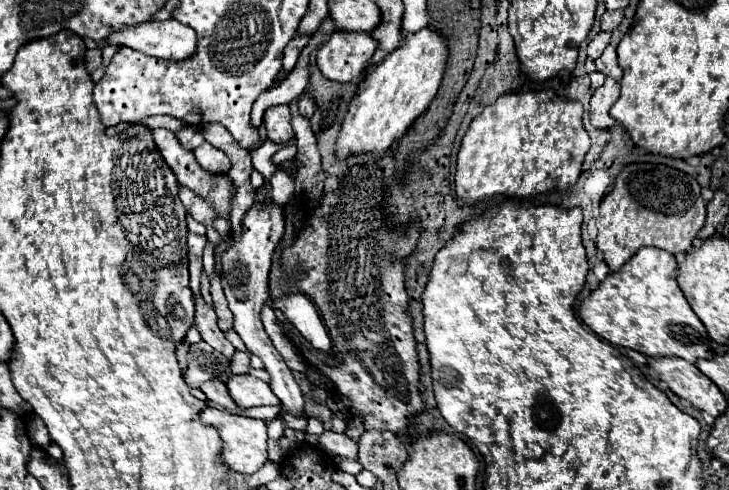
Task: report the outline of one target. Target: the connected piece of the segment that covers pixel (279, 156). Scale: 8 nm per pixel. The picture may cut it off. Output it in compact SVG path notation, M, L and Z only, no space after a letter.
M283 146L283 148L279 148L279 150L271 156L271 162L273 162L275 166L279 166L279 164L283 164L285 160L291 160L291 158L295 156L295 152L297 152L297 146Z

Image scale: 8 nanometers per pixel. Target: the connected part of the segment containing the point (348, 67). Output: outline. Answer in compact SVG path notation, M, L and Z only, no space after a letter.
M335 32L327 44L317 50L317 66L327 80L351 82L361 78L363 66L371 60L377 42L369 34Z

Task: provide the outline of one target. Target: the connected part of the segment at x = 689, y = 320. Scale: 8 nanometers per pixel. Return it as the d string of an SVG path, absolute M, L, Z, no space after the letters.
M641 248L627 264L621 266L621 270L611 272L595 292L581 304L581 318L583 322L603 340L607 340L613 346L623 346L637 350L645 356L679 356L689 362L697 362L697 358L709 358L711 356L711 338L697 318L697 314L691 310L689 302L685 300L679 284L677 284L677 262L675 256L659 250L659 248Z

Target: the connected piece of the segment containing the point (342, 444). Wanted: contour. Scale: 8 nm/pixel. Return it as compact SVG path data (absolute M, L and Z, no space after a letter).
M326 430L320 435L319 443L329 454L341 456L341 458L357 458L357 442L351 440L345 433Z

